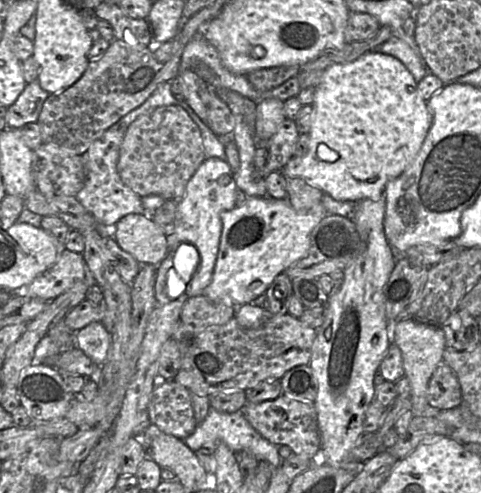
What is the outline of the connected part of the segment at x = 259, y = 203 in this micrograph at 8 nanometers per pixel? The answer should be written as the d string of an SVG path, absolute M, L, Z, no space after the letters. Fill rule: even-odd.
M247 197L240 207L222 212L222 234L212 280L204 291L208 298L231 300L237 307L251 303L267 291L274 279L309 251L311 234L327 216L323 205L300 214L288 198Z

